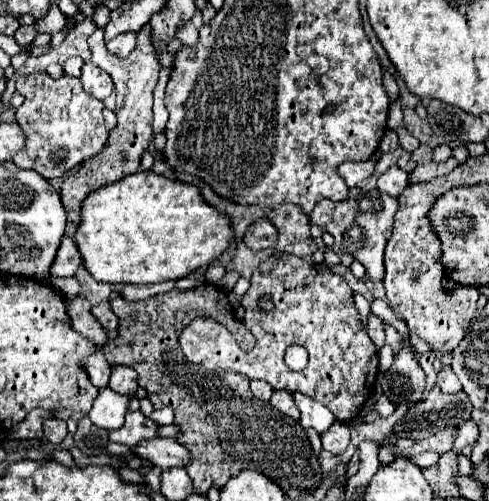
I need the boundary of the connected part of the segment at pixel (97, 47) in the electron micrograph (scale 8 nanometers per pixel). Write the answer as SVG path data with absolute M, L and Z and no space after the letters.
M150 24L142 26L142 30L138 32L138 38L136 38L136 48L126 58L116 58L106 52L106 42L102 40L102 28L98 28L88 40L90 50L92 50L92 62L98 64L100 68L104 68L110 74L110 78L114 80L118 126L114 130L110 130L110 136L108 136L108 142L106 142L106 148L102 150L102 154L86 160L80 166L78 174L74 174L72 178L66 178L62 182L60 200L68 212L68 220L74 224L80 222L82 200L88 194L140 170L140 154L148 148L148 142L152 136L152 92L154 92L154 86L158 82L158 72L160 72L160 64L156 60L150 34L152 34Z

